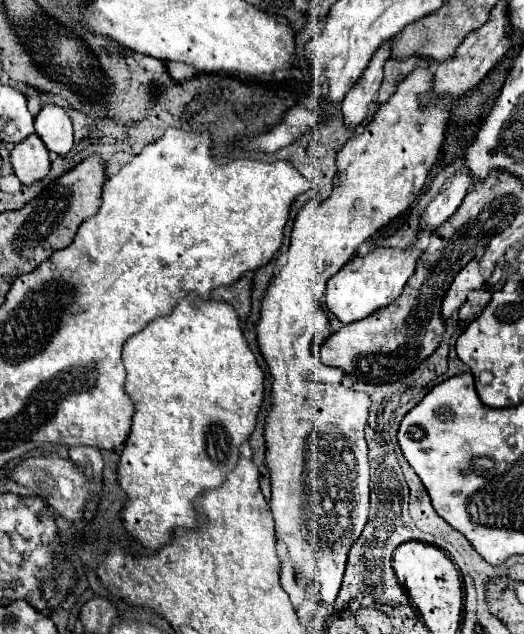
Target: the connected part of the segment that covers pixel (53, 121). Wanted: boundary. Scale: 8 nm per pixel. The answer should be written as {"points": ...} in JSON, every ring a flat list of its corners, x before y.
{"points":[[44,104,34,118,34,126,50,152,66,154,72,148,72,120,62,106]]}

